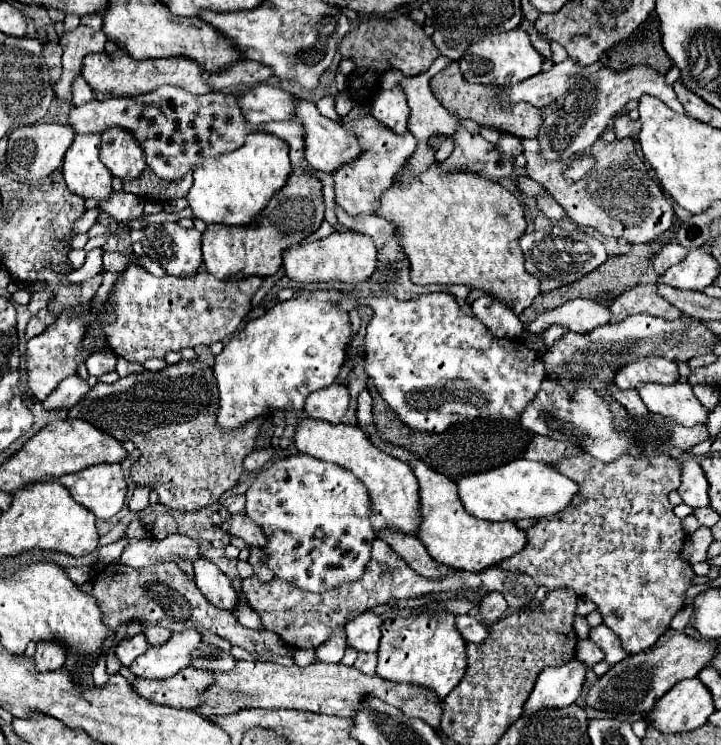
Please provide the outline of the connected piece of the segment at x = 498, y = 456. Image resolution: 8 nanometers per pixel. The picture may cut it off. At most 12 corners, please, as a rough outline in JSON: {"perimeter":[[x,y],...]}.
{"perimeter":[[367,385],[385,443],[457,481],[519,459],[534,433],[477,419],[415,433]]}

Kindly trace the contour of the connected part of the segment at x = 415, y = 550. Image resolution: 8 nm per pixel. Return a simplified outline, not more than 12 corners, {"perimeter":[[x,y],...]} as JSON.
{"perimeter":[[399,531],[379,535],[419,575],[443,581],[453,567],[439,565],[425,545]]}

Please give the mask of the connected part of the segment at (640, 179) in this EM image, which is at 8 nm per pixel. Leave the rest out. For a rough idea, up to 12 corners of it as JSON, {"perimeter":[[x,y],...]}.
{"perimeter":[[599,139],[573,183],[535,159],[535,181],[579,227],[657,239],[673,207],[633,139]]}

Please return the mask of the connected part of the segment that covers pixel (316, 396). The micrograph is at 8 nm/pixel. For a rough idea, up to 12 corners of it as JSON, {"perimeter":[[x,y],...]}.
{"perimeter":[[345,385],[311,393],[305,413],[339,423],[349,405]]}

